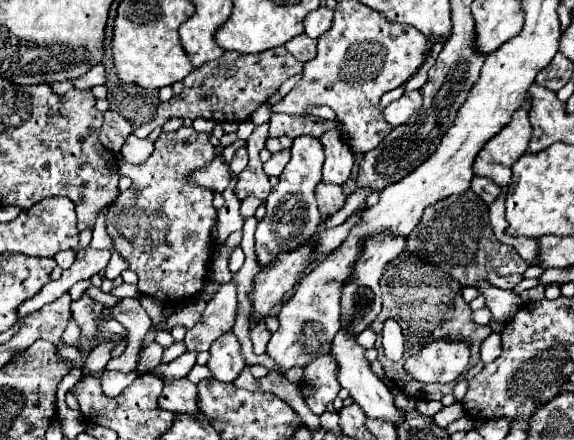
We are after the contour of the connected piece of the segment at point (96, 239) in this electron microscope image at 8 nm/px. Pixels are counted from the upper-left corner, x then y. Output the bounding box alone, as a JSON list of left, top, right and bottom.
[90,209,113,251]

